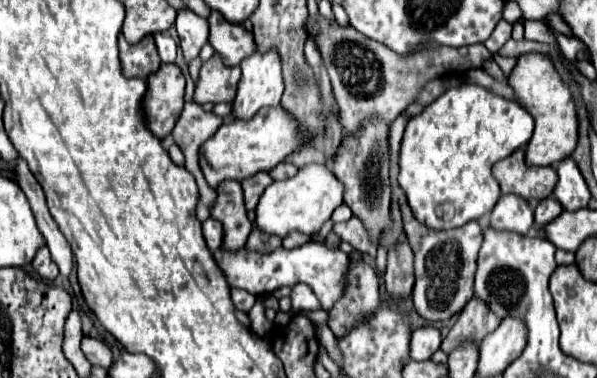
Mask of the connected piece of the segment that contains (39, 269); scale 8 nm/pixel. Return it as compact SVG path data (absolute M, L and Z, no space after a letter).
M42 247L42 249L36 253L36 257L34 257L34 261L32 261L32 267L34 267L34 271L36 271L42 279L48 279L48 281L54 281L56 275L58 275L58 267L56 267L54 261L50 259L48 247Z

